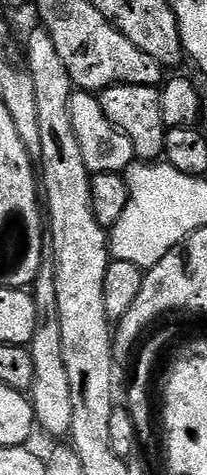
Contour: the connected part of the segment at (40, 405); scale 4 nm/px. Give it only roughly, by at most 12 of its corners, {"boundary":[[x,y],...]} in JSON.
{"boundary":[[53,266],[32,284],[41,316],[28,344],[39,428],[69,436],[72,389],[60,349]]}

